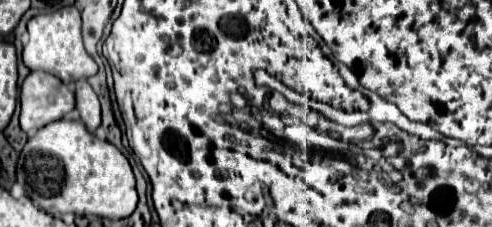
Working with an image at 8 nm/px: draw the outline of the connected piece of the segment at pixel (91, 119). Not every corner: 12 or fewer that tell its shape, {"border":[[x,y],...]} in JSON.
{"border":[[86,80],[76,82],[76,108],[88,132],[100,126],[100,102]]}

